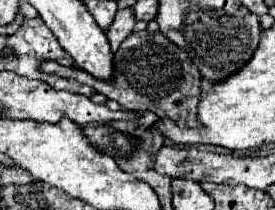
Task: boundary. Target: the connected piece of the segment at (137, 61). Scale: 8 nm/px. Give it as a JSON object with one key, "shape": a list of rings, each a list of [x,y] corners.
{"shape":[[[161,31],[131,33],[115,53],[113,77],[109,81],[95,79],[91,73],[79,67],[63,67],[57,61],[43,61],[39,65],[43,73],[53,73],[59,77],[73,77],[79,83],[91,85],[95,91],[103,93],[107,99],[117,101],[129,111],[153,111],[157,117],[167,117],[179,127],[197,127],[197,103],[199,103],[199,69],[189,59],[189,55],[173,45]]]}

